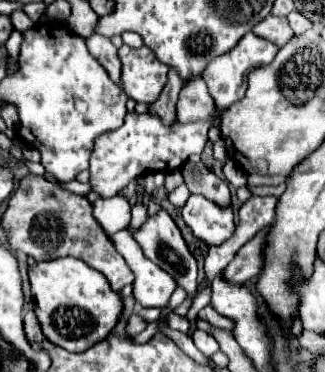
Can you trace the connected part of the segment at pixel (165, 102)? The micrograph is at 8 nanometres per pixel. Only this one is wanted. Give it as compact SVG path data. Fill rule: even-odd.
M176 70L168 72L168 84L164 86L160 98L148 106L148 114L156 114L164 124L174 124L176 120L176 102L178 92L182 90L182 80L176 76Z

